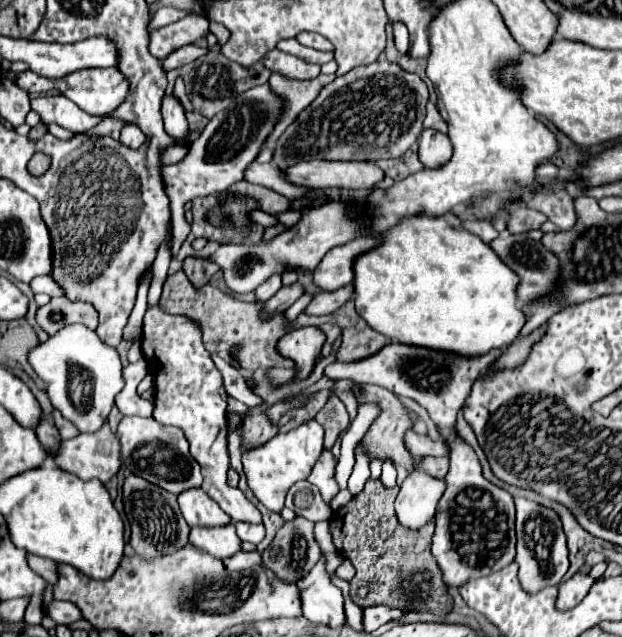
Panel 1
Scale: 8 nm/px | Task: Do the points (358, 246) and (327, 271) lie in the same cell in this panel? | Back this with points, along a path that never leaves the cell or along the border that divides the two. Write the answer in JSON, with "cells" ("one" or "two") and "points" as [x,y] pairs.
{"cells":"one","points":[[340,256]]}

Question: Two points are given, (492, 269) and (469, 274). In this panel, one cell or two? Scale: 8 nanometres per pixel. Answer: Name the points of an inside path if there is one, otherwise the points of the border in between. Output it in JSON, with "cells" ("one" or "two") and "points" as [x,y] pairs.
{"cells":"one","points":[[481,276]]}

